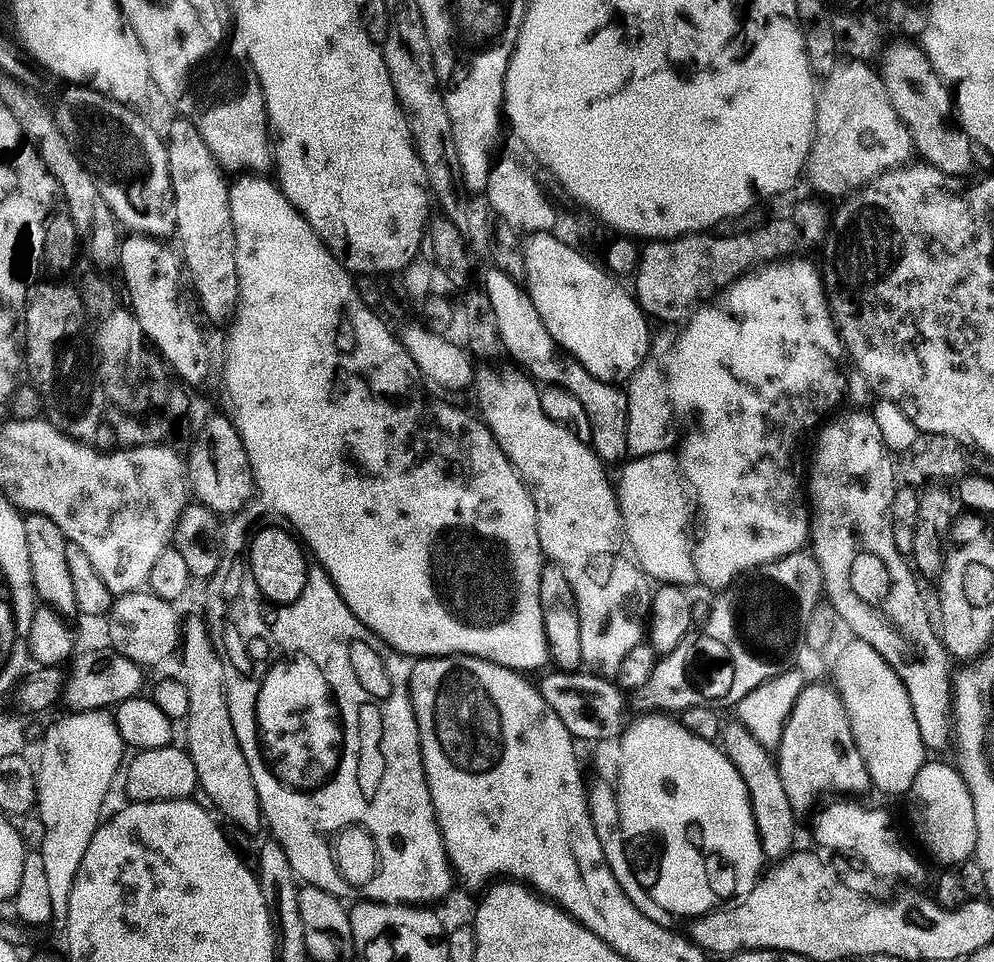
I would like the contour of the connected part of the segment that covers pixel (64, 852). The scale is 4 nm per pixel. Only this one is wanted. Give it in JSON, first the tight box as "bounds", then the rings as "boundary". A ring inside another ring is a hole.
{"bounds":[36,711,126,930],"boundary":[[[111,711],[78,712],[65,717],[43,733],[36,773],[38,817],[44,827],[44,841],[38,845],[38,851],[46,862],[50,907],[54,910],[52,924],[60,930],[67,929],[70,890],[74,890],[78,866],[82,866],[82,858],[86,858],[86,850],[90,850],[90,842],[100,829],[108,791],[116,775],[119,772],[121,775],[126,753],[126,745]]]}

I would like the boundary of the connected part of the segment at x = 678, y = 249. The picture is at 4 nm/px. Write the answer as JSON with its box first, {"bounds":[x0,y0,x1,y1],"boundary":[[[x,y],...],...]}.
{"bounds":[634,203,834,325],"boundary":[[[797,203],[789,216],[780,216],[761,228],[745,230],[739,236],[722,237],[717,234],[680,236],[676,240],[654,240],[638,256],[634,273],[636,303],[644,309],[645,316],[653,321],[665,320],[666,325],[675,320],[687,321],[701,306],[716,299],[734,282],[765,264],[804,254],[807,248],[823,245],[834,219],[824,204]]]}

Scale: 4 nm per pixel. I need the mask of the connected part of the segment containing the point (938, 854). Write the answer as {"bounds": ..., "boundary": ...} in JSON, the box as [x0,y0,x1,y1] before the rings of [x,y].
{"bounds":[907,762,978,866],"boundary":[[[925,762],[914,778],[912,791],[907,793],[908,812],[912,815],[912,828],[924,848],[941,866],[963,866],[975,857],[978,842],[978,818],[974,818],[974,798],[951,763]]]}

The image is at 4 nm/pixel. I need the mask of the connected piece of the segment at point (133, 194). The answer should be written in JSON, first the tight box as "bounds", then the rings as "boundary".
{"bounds":[54,86,176,241],"boundary":[[[68,86],[60,96],[60,109],[54,115],[66,141],[81,158],[86,157],[88,172],[97,184],[106,205],[113,212],[121,229],[138,236],[153,236],[156,240],[167,241],[176,236],[176,198],[170,176],[168,146],[163,135],[159,136],[135,107],[119,104],[105,92],[96,92],[87,86]]]}

